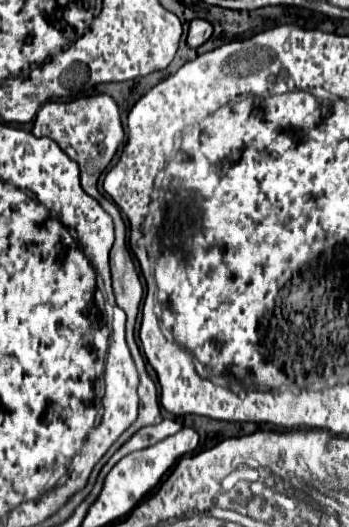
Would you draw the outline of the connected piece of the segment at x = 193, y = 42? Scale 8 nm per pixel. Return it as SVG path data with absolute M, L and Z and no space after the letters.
M193 19L191 25L189 25L187 45L193 47L193 49L199 47L199 45L203 45L211 37L211 33L213 33L213 27L211 27L209 21L205 21L205 19Z

